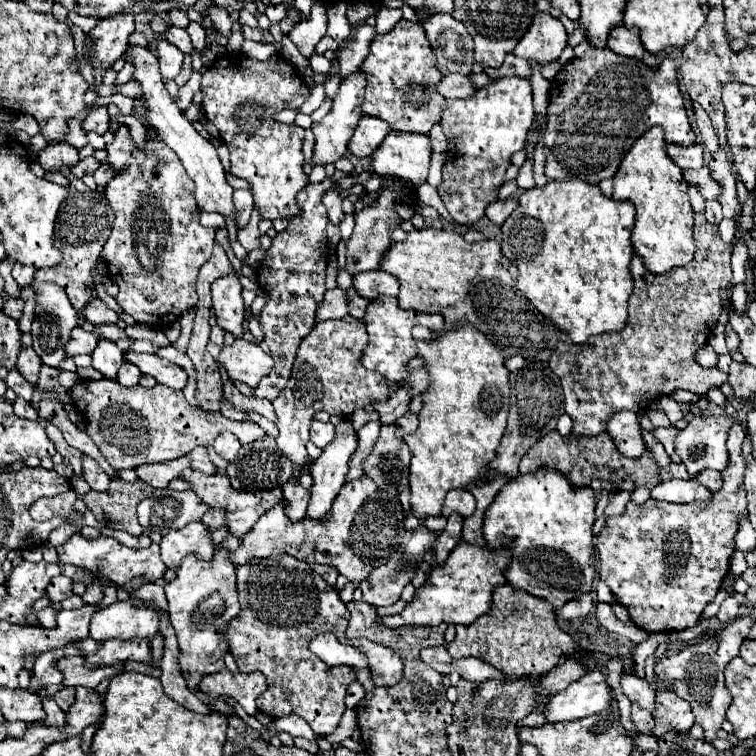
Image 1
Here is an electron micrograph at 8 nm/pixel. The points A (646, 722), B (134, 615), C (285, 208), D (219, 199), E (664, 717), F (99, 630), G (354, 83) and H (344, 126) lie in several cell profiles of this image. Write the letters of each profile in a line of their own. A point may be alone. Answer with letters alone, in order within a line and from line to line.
A
B F
C
D
E
G H

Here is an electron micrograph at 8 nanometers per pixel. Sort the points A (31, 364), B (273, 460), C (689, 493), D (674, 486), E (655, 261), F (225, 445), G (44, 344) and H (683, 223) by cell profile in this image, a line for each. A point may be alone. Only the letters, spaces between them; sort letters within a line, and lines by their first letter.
A
B
C D
E H
F
G

